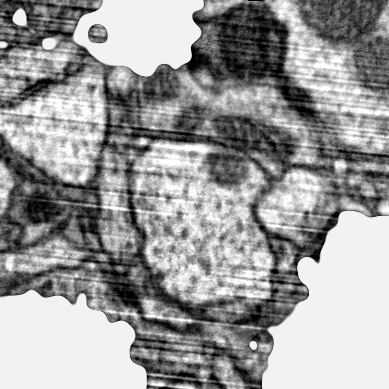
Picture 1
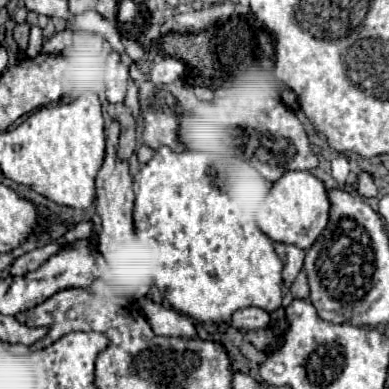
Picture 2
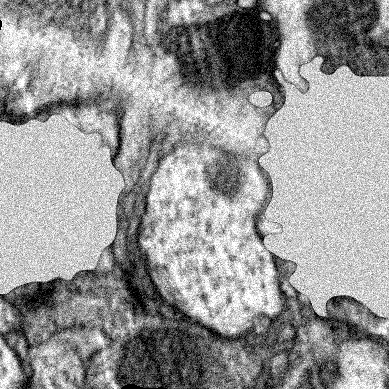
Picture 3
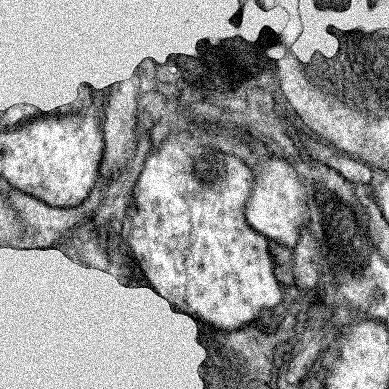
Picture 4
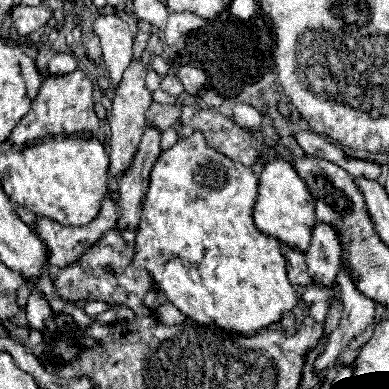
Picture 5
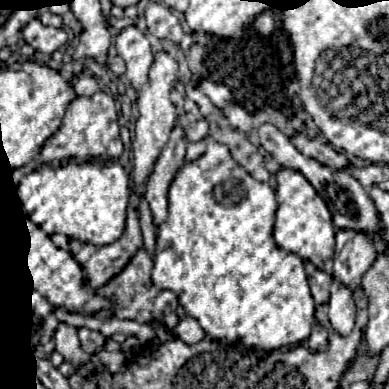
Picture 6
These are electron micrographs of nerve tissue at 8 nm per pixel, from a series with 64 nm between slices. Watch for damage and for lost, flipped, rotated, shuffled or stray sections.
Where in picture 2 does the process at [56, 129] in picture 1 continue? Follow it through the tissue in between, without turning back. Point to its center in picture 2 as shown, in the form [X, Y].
[58, 152]

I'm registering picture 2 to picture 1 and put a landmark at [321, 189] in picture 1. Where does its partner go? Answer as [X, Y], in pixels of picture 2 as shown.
[323, 192]

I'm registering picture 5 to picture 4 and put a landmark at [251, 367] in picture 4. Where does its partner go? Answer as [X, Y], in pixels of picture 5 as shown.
[273, 371]

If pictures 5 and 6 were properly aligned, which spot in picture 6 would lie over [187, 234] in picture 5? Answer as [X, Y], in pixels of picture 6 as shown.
[211, 252]

